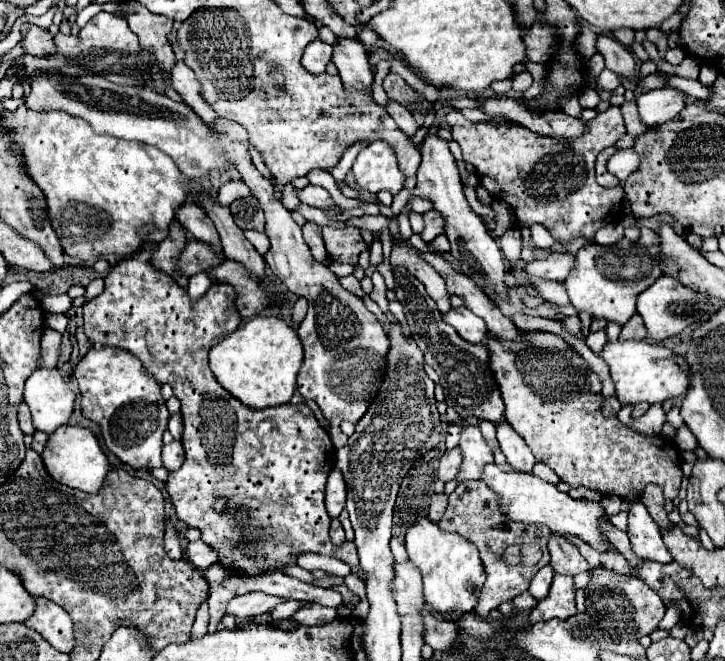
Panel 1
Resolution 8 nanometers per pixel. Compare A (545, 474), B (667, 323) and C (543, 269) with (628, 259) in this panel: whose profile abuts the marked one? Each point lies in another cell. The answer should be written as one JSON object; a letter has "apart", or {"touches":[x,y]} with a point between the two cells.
{"A":"apart","B":{"touches":[644,289]},"C":{"touches":[572,267]}}

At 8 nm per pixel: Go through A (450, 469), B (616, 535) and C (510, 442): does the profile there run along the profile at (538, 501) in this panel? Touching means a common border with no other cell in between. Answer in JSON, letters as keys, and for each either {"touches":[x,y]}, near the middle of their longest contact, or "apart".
{"A":"apart","B":{"touches":[606,535]},"C":{"touches":[523,471]}}

